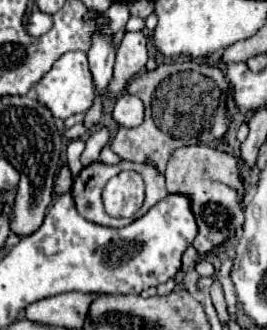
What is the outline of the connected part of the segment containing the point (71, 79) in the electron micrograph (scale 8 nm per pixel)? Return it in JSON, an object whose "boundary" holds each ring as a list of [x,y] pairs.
{"boundary":[[[68,51],[64,53],[52,69],[38,81],[36,93],[40,103],[44,103],[56,119],[66,119],[74,113],[86,113],[96,97],[96,87],[92,81],[92,73],[88,69],[88,59],[84,51]]]}

